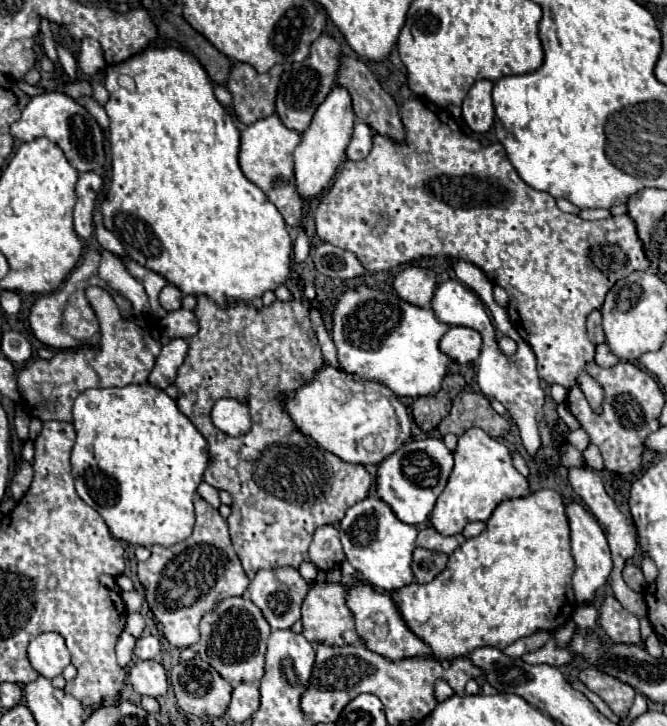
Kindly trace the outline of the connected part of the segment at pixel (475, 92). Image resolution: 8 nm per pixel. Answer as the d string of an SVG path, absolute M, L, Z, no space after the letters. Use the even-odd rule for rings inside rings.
M477 80L467 98L463 100L463 118L473 132L487 132L493 124L493 100L491 100L491 80Z

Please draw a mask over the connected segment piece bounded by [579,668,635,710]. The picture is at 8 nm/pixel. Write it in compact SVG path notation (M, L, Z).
M585 668L579 674L581 682L595 692L601 700L605 700L611 710L629 710L633 706L635 700L635 690L623 682L619 682L617 678L603 674L595 668Z

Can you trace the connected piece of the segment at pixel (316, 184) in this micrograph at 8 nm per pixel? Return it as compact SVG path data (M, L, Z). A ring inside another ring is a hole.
M335 86L329 96L321 102L321 106L315 110L313 120L309 128L301 134L301 144L293 152L293 162L295 162L295 186L299 198L305 202L303 214L307 214L307 204L311 198L321 194L325 188L329 188L339 164L343 162L345 148L351 142L351 132L353 132L353 122L355 114L351 108L351 98L349 92L341 86Z

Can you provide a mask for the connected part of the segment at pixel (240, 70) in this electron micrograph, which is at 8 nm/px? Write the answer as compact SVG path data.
M243 62L231 66L227 90L233 96L233 112L241 124L253 124L275 114L275 94L281 76L281 66L271 74L259 74Z

